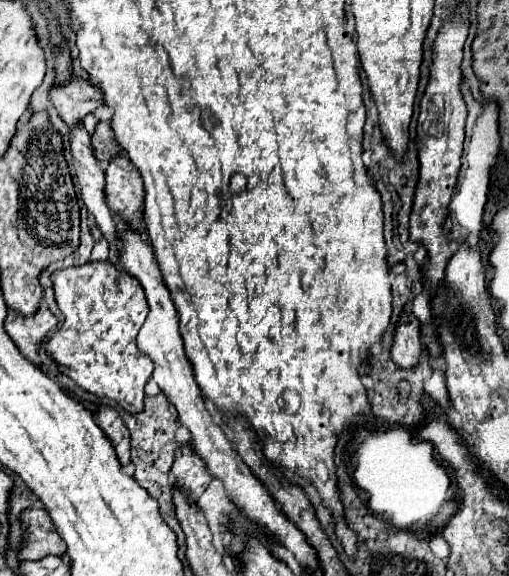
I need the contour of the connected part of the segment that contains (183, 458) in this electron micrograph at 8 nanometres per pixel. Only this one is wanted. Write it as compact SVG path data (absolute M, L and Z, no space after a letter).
M190 443L186 447L178 447L176 449L176 459L174 459L174 465L172 465L172 475L176 477L174 485L180 487L182 493L190 501L198 501L198 497L204 493L204 489L212 481L212 475L208 473L204 461L192 449Z

